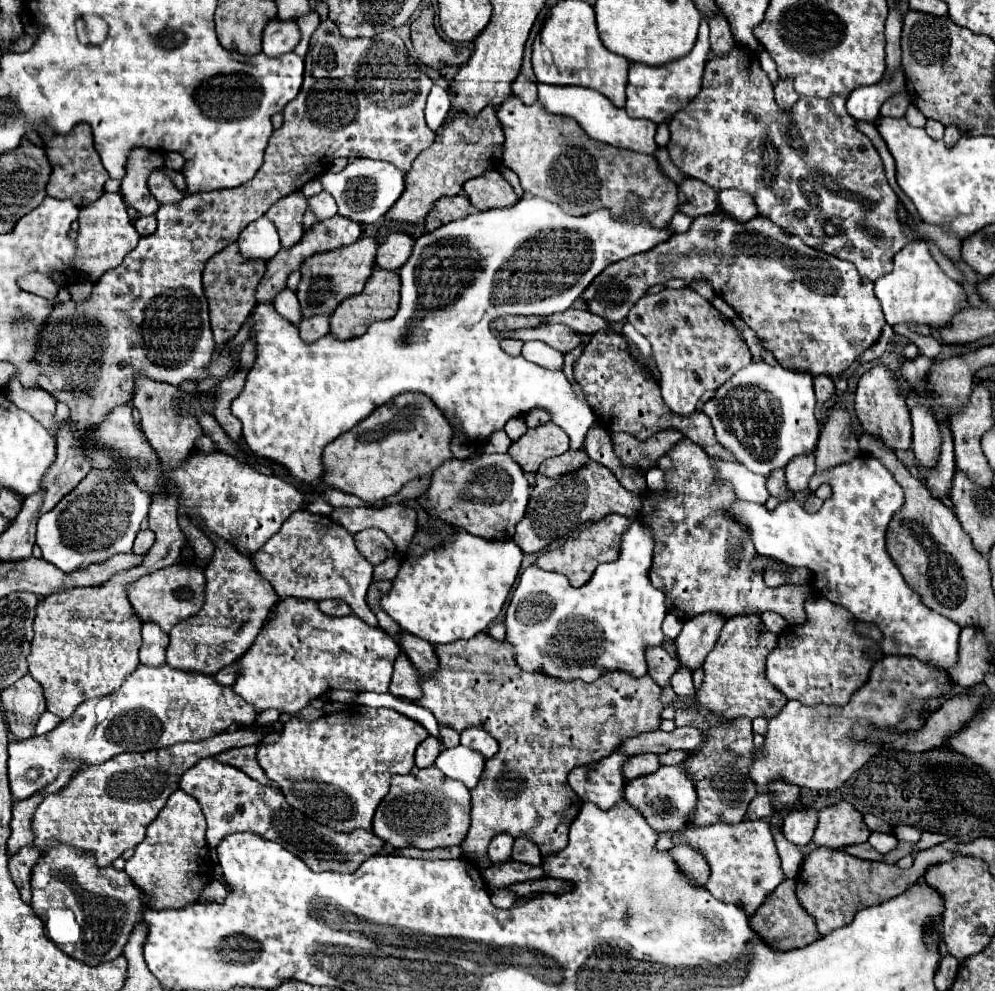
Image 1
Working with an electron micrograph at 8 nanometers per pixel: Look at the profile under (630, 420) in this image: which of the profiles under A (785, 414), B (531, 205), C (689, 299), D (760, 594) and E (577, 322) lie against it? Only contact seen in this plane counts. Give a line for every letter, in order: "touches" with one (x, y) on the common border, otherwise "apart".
A: touches (715, 435)
B: touches (591, 409)
C: touches (669, 407)
D: touches (697, 444)
E: touches (601, 331)

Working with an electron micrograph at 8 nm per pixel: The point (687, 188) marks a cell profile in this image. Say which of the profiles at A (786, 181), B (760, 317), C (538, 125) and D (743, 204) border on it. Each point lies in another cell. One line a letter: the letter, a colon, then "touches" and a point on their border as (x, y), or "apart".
A: touches (702, 181)
B: touches (706, 214)
C: touches (677, 198)
D: touches (717, 199)

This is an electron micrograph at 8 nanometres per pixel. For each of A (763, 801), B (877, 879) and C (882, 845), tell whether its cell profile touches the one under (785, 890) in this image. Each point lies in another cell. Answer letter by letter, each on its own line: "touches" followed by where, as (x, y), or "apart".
A: apart
B: touches (806, 910)
C: apart

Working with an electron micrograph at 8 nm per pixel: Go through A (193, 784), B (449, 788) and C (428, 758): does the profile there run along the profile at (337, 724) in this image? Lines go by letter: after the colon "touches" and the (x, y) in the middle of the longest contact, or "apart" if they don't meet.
A: touches (316, 820)
B: touches (387, 793)
C: touches (417, 747)

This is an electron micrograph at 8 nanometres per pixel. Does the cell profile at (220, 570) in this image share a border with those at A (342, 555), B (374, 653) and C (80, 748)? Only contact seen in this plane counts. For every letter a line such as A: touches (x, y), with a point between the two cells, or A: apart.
A: touches (264, 577)
B: touches (253, 641)
C: touches (188, 671)

